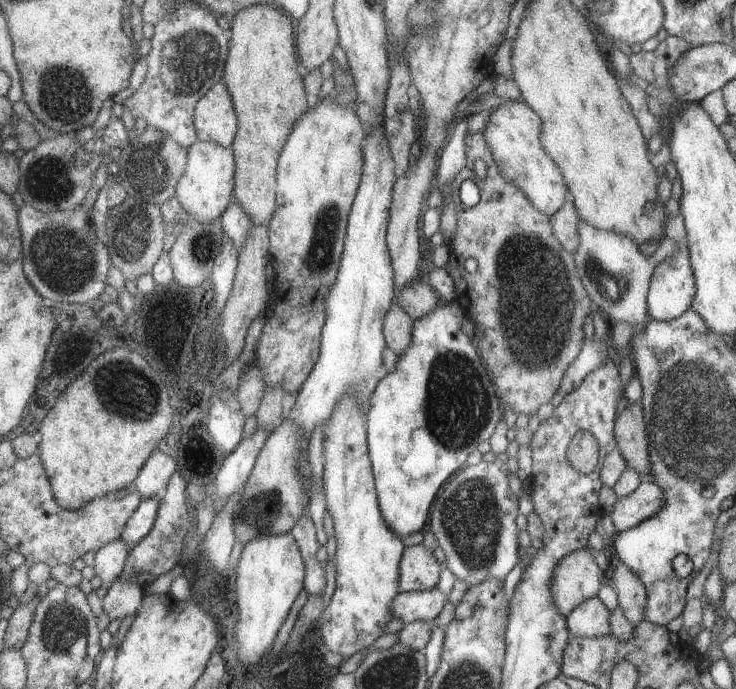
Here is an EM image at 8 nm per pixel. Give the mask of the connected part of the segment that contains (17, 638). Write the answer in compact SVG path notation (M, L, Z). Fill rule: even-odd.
M34 597L26 605L15 605L15 611L9 619L4 635L4 650L20 650L22 648L22 645L26 642L33 612L39 600L40 598Z

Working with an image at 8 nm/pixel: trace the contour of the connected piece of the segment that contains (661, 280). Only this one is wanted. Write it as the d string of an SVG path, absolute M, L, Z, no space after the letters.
M687 240L678 243L679 253L673 257L667 257L655 269L651 278L651 286L647 294L647 311L652 319L657 321L669 321L682 316L691 307L696 294L695 276L691 267Z

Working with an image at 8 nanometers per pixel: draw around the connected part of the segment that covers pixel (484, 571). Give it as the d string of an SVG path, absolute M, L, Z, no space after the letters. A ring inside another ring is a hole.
M485 458L475 465L466 465L458 474L438 489L436 498L432 501L430 514L430 531L438 539L439 546L445 552L446 566L458 580L466 581L468 586L474 586L490 577L505 580L506 575L518 562L518 526L516 516L518 500L508 485L506 474L500 469L500 463Z

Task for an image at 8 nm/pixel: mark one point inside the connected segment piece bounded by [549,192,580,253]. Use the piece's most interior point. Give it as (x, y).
(564, 221)

